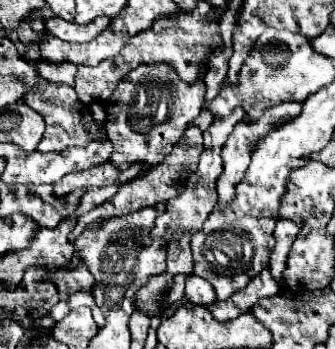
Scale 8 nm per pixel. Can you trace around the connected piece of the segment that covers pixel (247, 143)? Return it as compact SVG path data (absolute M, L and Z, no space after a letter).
M278 104L278 106L274 106L274 108L268 108L268 110L262 114L262 118L256 120L256 122L242 122L242 120L240 120L240 122L236 124L234 132L232 132L230 138L226 140L226 146L222 148L224 172L222 172L222 176L218 178L218 182L216 182L218 202L232 202L232 200L234 200L234 188L236 188L236 184L242 180L242 176L244 176L248 164L250 164L250 154L252 154L252 150L254 150L254 146L256 146L256 140L260 140L262 136L266 136L266 134L268 134L276 124L280 124L284 118L288 118L288 120L296 118L296 116L300 114L300 110L302 110L302 104Z

